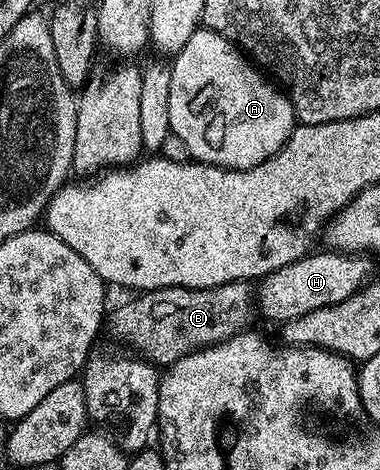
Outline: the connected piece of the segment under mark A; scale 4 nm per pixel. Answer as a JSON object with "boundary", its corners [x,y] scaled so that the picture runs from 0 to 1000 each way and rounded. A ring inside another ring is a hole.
{"boundary":[[[521,57],[516,68],[492,81],[482,106],[453,121],[455,147],[445,153],[439,185],[450,191],[450,268],[447,283],[458,291],[476,296],[476,306],[500,323],[511,343],[532,349],[563,349],[571,357],[658,357],[682,353],[682,345],[703,345],[734,317],[755,302],[755,294],[768,285],[776,270],[776,249],[771,245],[771,221],[761,215],[758,202],[716,168],[692,160],[689,147],[647,113],[637,111],[621,94],[611,94],[597,81],[587,81],[574,68],[558,68],[553,60]]]}

